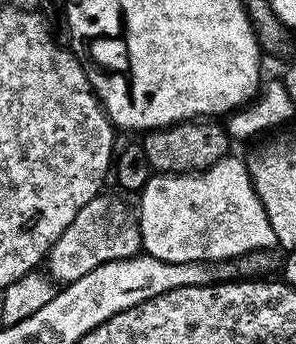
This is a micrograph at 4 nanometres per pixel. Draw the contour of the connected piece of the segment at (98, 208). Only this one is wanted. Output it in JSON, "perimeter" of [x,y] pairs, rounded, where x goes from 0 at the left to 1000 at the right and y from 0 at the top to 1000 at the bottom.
{"perimeter":[[[341,567],[304,578],[304,590],[291,590],[291,602],[264,613],[264,625],[250,625],[236,660],[223,660],[223,672],[209,672],[199,695],[176,709],[176,727],[155,750],[155,794],[179,820],[220,831],[345,767],[449,747],[470,738],[476,724],[463,622],[432,610],[426,587],[402,584],[392,573]]]}

